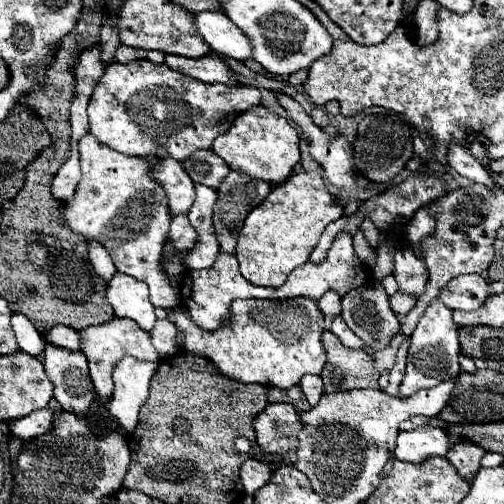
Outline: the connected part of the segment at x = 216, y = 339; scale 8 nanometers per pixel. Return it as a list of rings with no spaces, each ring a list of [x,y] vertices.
[[[294,297],[284,301],[258,301],[258,299],[236,299],[230,305],[230,319],[228,323],[222,323],[222,327],[214,331],[202,331],[182,307],[174,307],[174,325],[182,331],[184,343],[182,351],[190,351],[192,355],[206,355],[214,363],[222,375],[242,381],[242,383],[260,383],[264,387],[280,387],[286,389],[302,379],[304,373],[316,373],[320,375],[324,363],[326,363],[326,351],[322,347],[322,331],[324,331],[324,315],[318,309],[318,301],[310,297]]]

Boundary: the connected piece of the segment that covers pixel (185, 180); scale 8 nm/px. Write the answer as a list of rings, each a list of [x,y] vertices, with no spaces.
[[[174,159],[154,161],[154,177],[164,185],[168,195],[170,213],[188,213],[194,203],[194,181],[182,169],[182,165]]]

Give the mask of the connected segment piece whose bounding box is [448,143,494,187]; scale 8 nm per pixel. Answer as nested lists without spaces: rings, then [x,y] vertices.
[[[450,143],[450,155],[448,155],[448,163],[450,167],[454,167],[462,177],[474,181],[474,183],[484,183],[488,187],[494,185],[494,181],[490,179],[490,173],[470,155],[468,149],[458,147],[456,143]]]

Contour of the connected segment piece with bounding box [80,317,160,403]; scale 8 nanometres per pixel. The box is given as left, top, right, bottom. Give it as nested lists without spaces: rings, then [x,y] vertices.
[[[114,317],[106,323],[88,327],[86,331],[80,331],[82,335],[82,353],[88,357],[90,363],[90,377],[92,383],[96,387],[96,397],[98,403],[106,403],[112,395],[112,371],[116,367],[116,363],[120,359],[124,359],[126,355],[132,355],[136,359],[158,359],[160,355],[156,353],[154,345],[150,343],[150,335],[146,331],[142,331],[138,327],[138,323],[134,323],[132,319],[124,319],[124,317]]]

